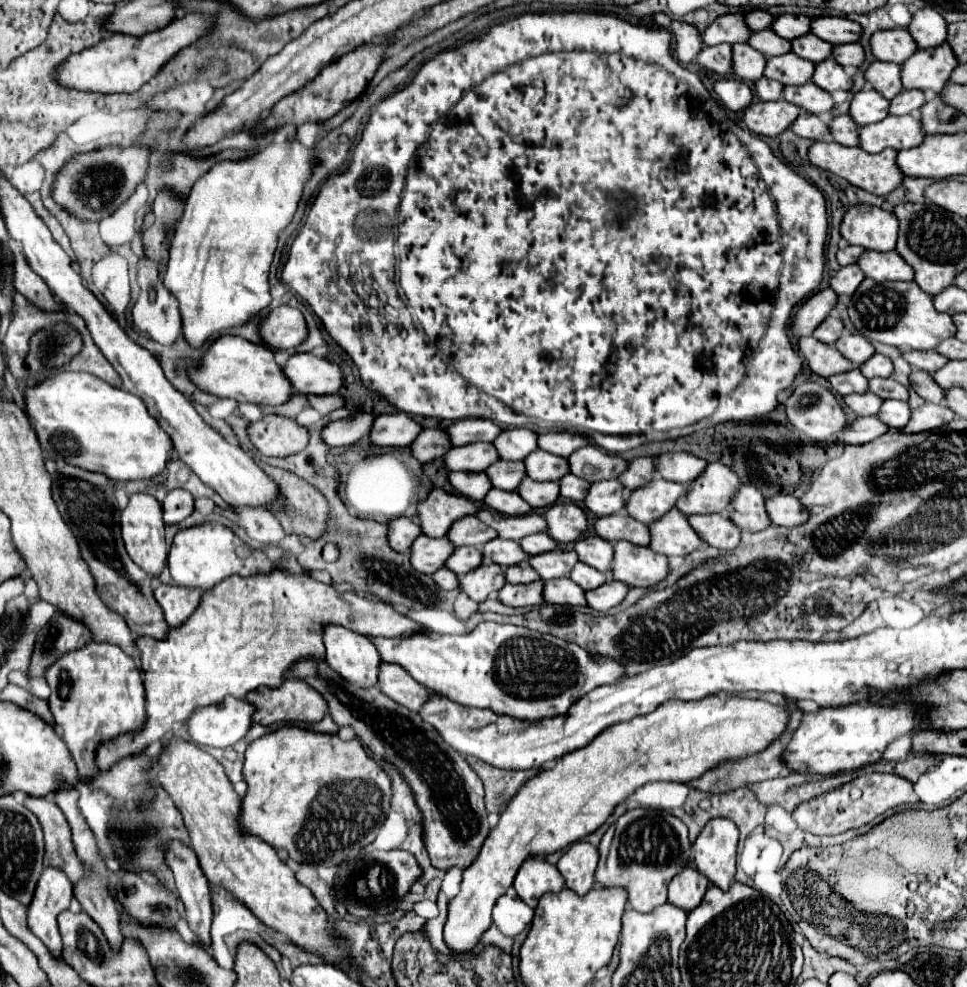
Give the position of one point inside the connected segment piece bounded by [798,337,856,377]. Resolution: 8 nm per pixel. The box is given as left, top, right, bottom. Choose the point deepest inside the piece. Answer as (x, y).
(824, 360)

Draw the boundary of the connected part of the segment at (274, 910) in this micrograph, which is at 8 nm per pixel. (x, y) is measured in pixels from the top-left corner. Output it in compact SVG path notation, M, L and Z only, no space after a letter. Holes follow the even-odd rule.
M172 741L168 751L160 757L160 763L162 773L158 781L182 811L192 849L198 855L208 881L224 887L262 923L288 935L296 945L316 951L326 959L342 959L342 955L334 951L334 943L338 941L330 929L326 913L310 889L296 881L294 873L278 857L274 847L260 837L242 831L238 823L242 803L226 777L224 767L210 753L184 741ZM326 929L330 929L330 933L326 933Z

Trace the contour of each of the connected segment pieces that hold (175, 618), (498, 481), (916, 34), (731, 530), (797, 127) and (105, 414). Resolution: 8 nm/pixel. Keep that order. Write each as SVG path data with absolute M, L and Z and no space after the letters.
M158 585L156 599L164 609L166 621L170 627L180 627L198 607L202 591L198 587L182 587L182 585Z
M500 459L498 463L492 463L486 469L486 475L488 475L492 487L504 489L504 491L516 491L520 479L526 477L526 469L522 467L522 461L514 463L514 461L502 461Z
M930 7L918 9L912 15L912 21L906 31L912 35L918 49L938 47L946 41L946 21Z
M690 515L688 517L690 527L700 535L702 541L706 541L710 547L716 549L734 549L740 543L740 531L730 523L730 519L724 519L722 515Z
M802 111L796 121L790 125L790 129L798 135L798 137L806 137L812 141L818 141L824 133L828 133L828 125L824 125L816 115Z
M54 371L46 381L28 385L26 391L22 393L22 403L24 403L24 413L32 423L32 429L36 429L42 451L50 459L62 459L68 465L104 473L114 481L148 479L164 471L172 443L170 437L162 431L162 427L158 427L158 421L150 417L146 405L138 397L122 389L116 389L110 383L90 373Z

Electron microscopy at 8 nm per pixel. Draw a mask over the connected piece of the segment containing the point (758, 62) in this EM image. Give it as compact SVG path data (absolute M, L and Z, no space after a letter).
M748 43L732 45L732 65L734 73L744 81L758 81L762 77L766 57L752 49Z

